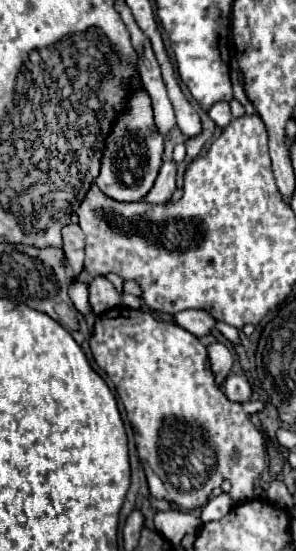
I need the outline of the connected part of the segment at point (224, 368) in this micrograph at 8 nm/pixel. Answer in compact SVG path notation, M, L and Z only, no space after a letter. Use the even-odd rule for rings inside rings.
M214 341L208 345L208 357L212 361L212 371L214 371L214 377L218 379L218 385L222 385L224 377L230 373L230 367L232 367L232 355L230 351L226 349L226 345Z

